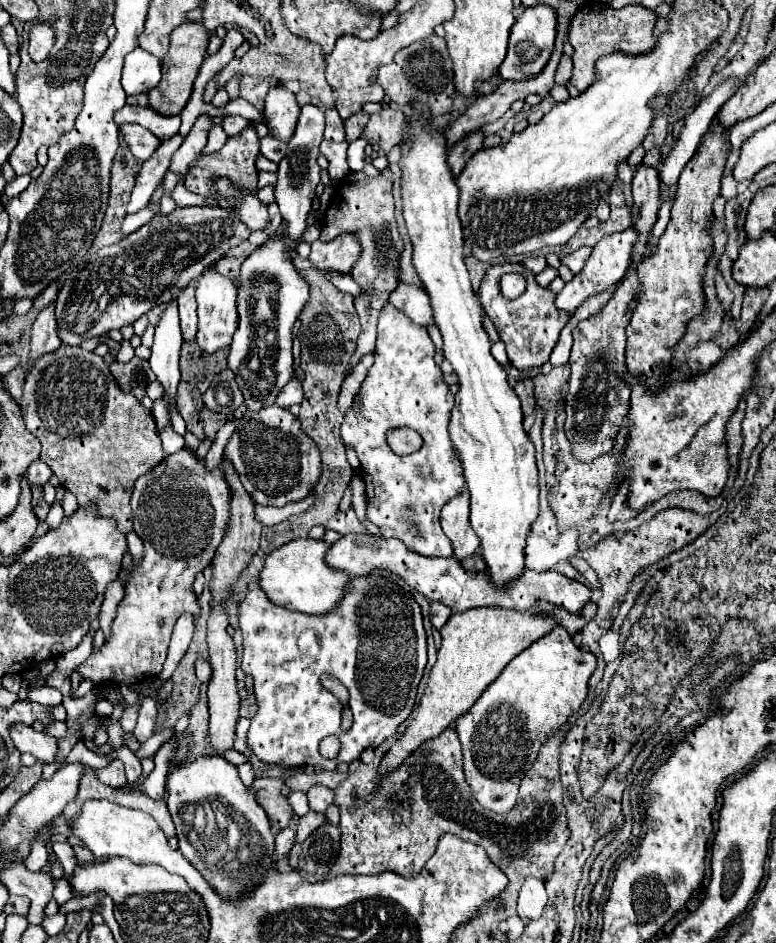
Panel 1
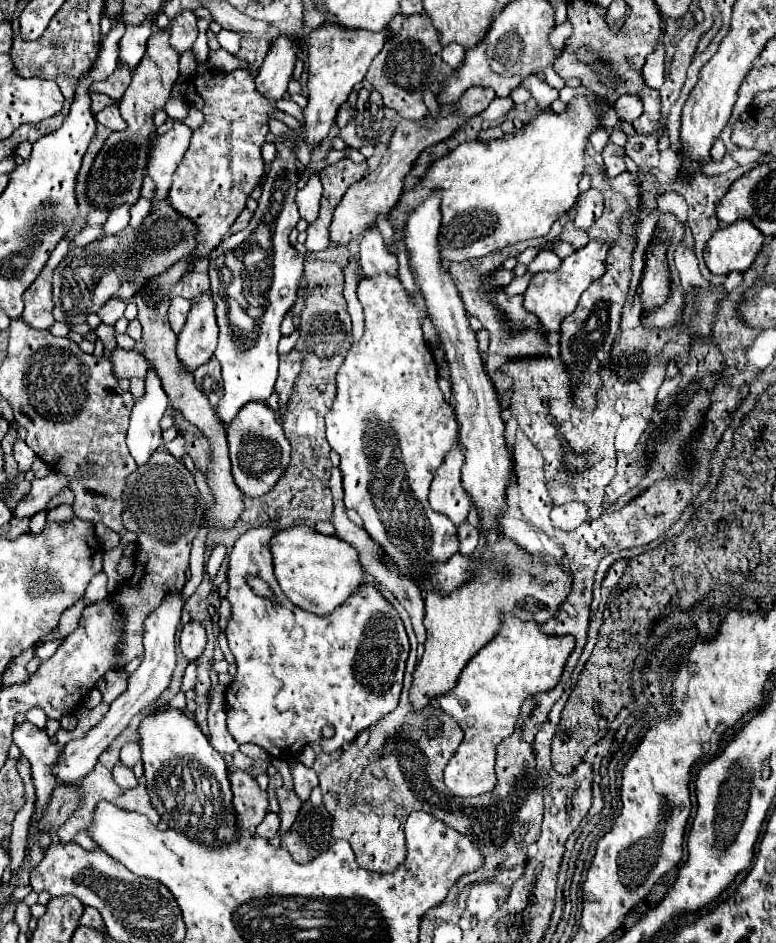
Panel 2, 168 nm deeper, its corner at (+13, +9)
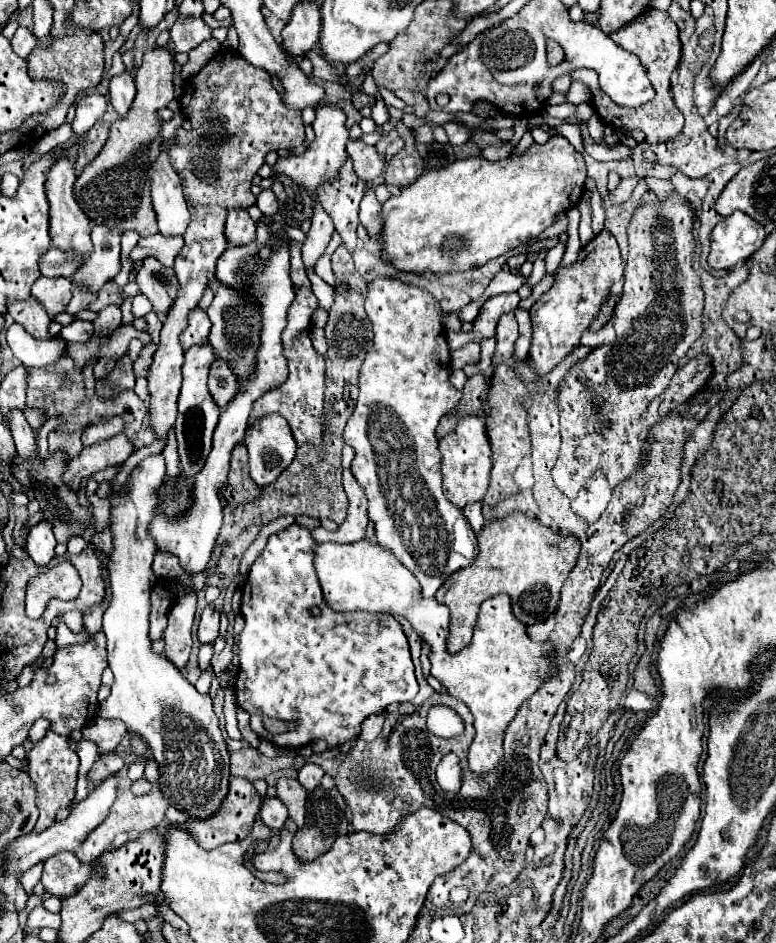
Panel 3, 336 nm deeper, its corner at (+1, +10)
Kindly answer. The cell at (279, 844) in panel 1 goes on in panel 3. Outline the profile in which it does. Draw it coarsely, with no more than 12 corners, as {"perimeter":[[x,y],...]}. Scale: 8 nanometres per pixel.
{"perimeter":[[262,798],[258,816],[268,828],[280,830],[288,818],[278,798]]}

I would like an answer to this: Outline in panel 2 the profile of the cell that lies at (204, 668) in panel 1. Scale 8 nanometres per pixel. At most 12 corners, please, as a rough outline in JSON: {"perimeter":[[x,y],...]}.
{"perimeter":[[198,621],[184,625],[180,649],[196,661],[206,647],[206,633]]}

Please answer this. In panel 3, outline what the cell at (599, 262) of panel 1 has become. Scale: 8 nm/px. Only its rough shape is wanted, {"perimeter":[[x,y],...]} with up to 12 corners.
{"perimeter":[[608,230],[530,308],[528,362],[548,374],[580,346],[622,278]]}

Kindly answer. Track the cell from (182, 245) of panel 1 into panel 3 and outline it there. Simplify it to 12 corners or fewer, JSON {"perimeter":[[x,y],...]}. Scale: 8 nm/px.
{"perimeter":[[74,286],[66,312],[86,310],[96,300],[90,292]]}

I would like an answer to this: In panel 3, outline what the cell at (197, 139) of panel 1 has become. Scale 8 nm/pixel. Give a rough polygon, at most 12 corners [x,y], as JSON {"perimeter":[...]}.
{"perimeter":[[168,150],[148,170],[164,236],[182,236],[190,212]]}

